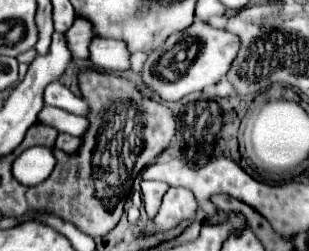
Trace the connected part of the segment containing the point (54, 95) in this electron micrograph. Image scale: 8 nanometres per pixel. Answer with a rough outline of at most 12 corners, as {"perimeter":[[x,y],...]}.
{"perimeter":[[50,82],[44,102],[88,118],[88,104],[60,82]]}

